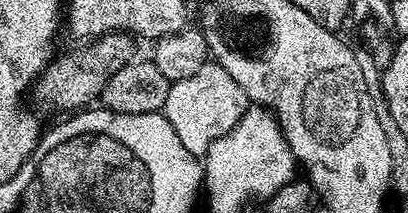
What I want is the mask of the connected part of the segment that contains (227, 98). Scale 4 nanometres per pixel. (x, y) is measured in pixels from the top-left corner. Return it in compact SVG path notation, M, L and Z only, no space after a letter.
M210 60L199 68L199 72L195 72L195 76L187 76L187 80L170 85L163 113L171 128L175 128L175 136L179 136L183 148L192 154L204 156L215 140L227 136L227 132L239 124L250 105L249 97L243 88L239 88L239 84L235 84L235 80L231 80L227 68Z

